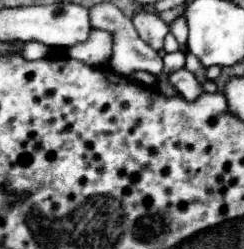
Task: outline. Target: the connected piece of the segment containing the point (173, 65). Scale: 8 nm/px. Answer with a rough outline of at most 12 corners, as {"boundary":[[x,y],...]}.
{"boundary":[[167,53],[163,57],[163,75],[183,69],[185,53]]}

